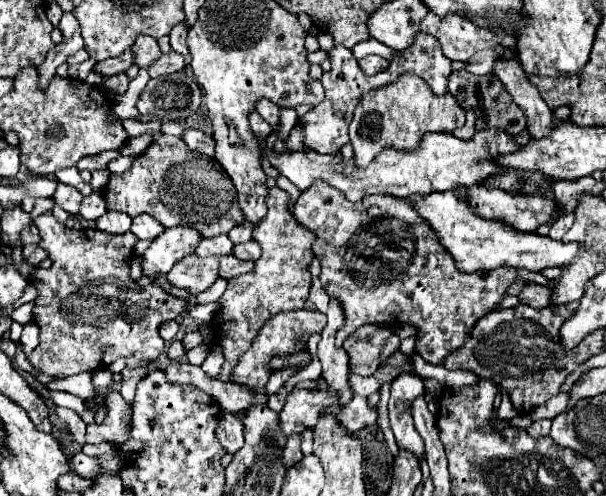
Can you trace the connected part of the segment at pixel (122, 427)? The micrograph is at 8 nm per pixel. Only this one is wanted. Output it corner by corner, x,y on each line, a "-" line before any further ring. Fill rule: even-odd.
110,390
106,394
108,414
104,424
88,424
86,442
98,444
102,440
112,444
122,444
130,440
130,404
124,402
120,392

